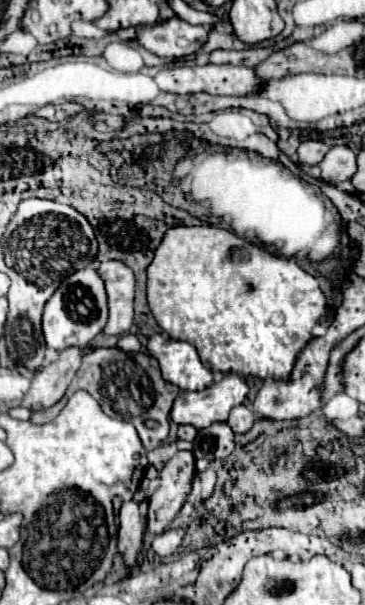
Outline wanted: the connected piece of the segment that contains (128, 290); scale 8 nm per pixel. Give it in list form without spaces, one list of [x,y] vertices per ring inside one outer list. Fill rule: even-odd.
[[[107,260],[101,262],[97,272],[105,282],[109,298],[109,322],[103,332],[109,336],[119,336],[127,332],[133,324],[133,298],[135,298],[133,270],[119,260]]]

